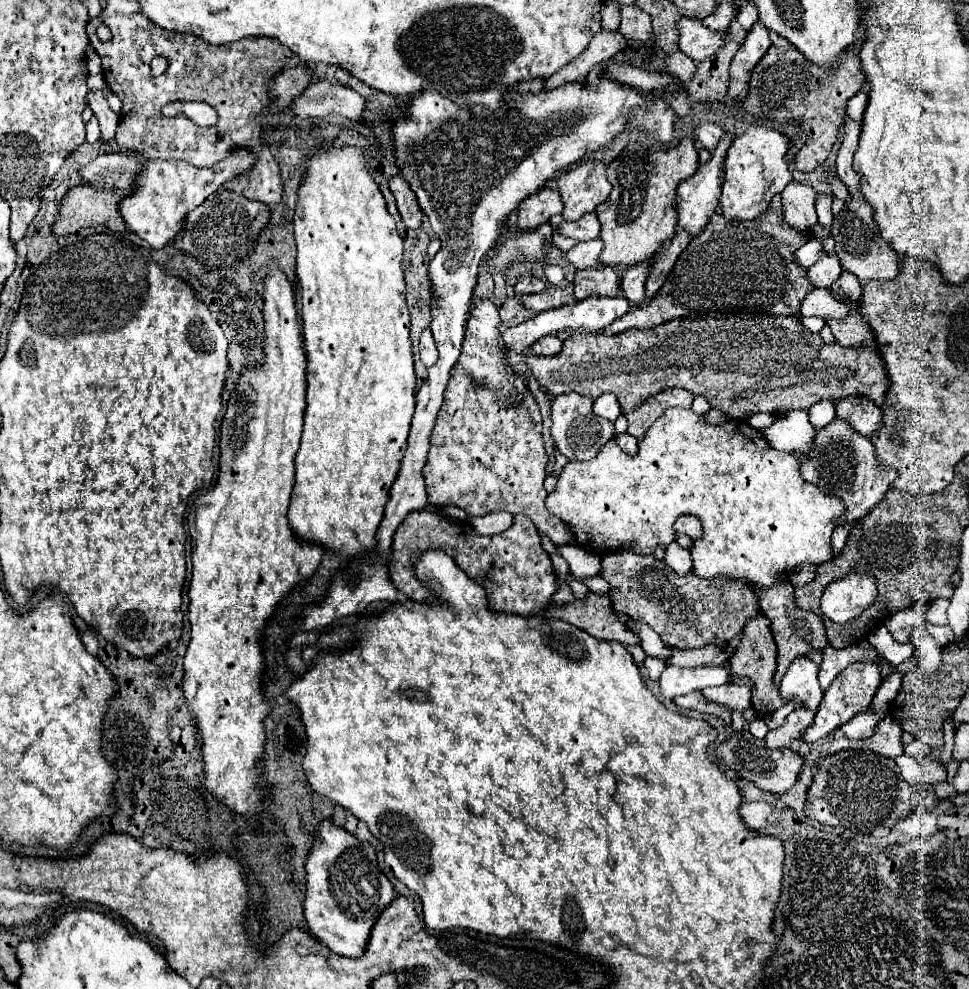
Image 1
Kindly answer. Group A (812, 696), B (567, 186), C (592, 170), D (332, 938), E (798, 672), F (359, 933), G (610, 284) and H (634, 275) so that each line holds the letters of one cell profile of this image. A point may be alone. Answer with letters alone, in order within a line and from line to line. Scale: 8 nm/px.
A E
B C
D F
G
H

